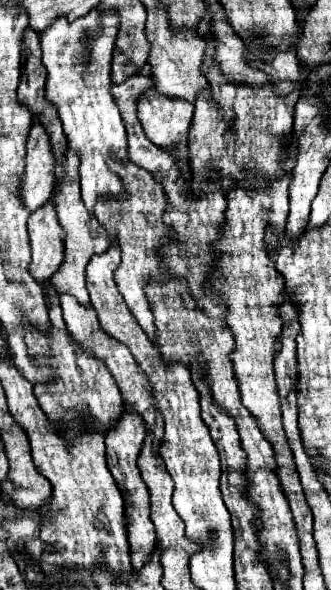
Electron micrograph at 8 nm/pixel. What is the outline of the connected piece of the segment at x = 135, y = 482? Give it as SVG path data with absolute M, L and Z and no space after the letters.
M125 409L121 411L121 419L117 419L117 427L113 427L113 431L109 431L109 435L105 435L107 465L127 501L129 545L131 545L131 561L133 561L135 571L139 571L145 565L145 561L149 561L149 555L155 545L155 531L153 531L153 523L149 519L149 491L147 491L147 487L141 479L139 467L137 467L137 457L141 453L145 435L147 435L145 423L141 423L141 419L137 419L137 415L129 415Z

